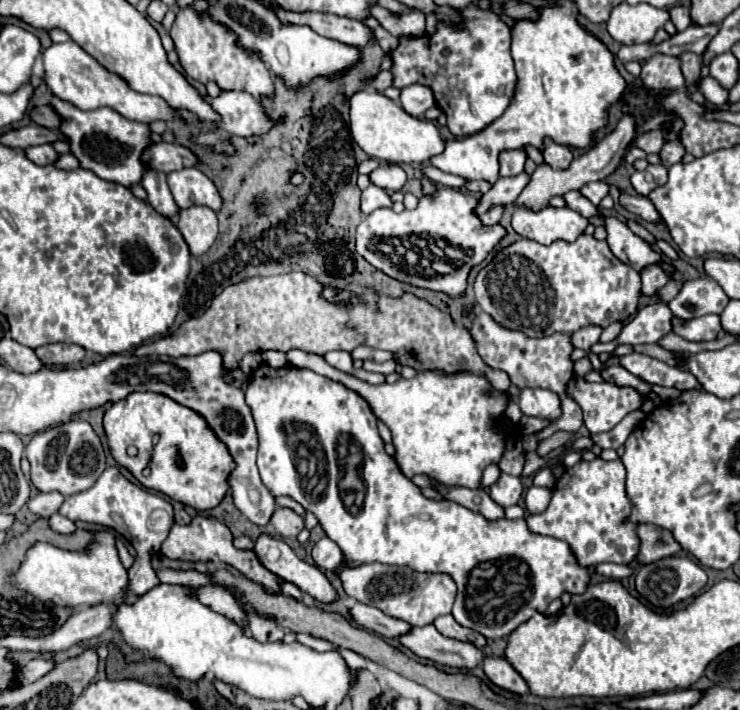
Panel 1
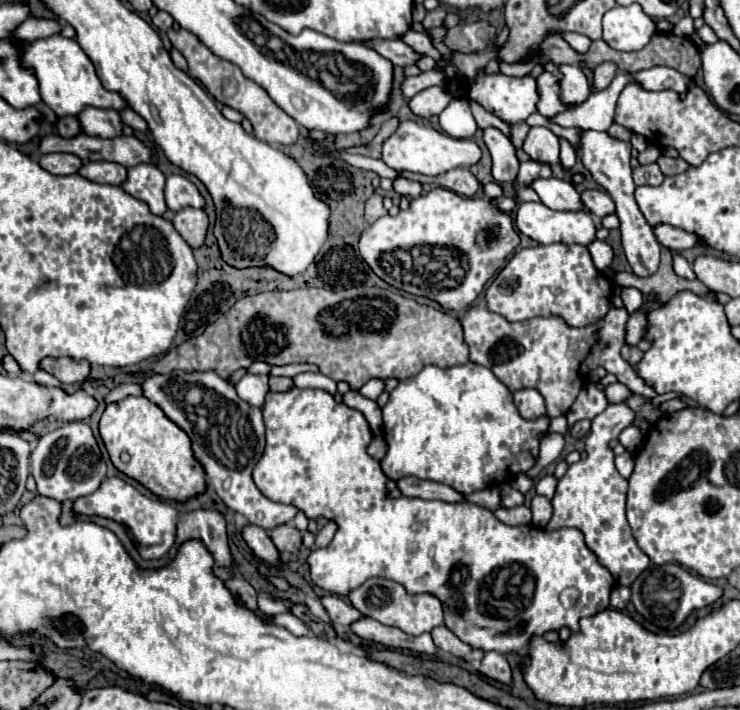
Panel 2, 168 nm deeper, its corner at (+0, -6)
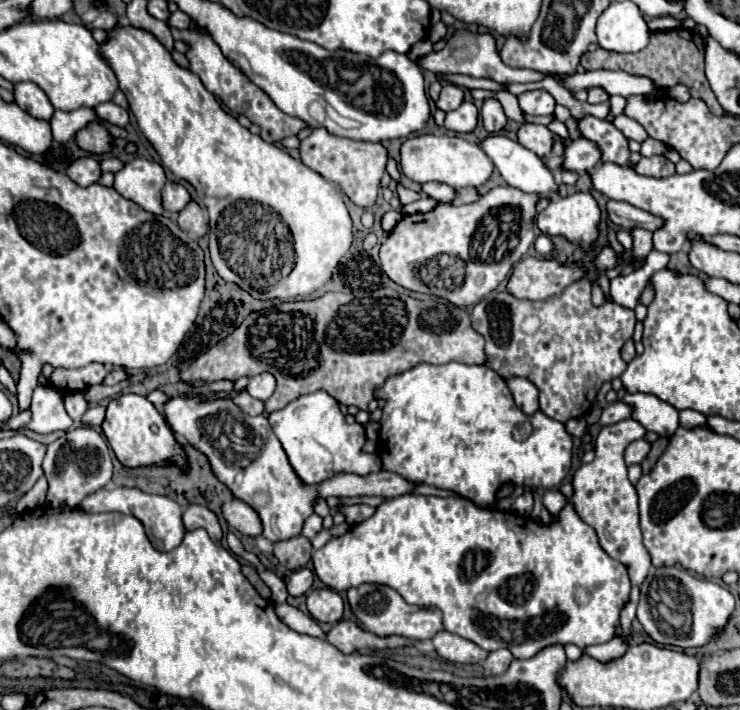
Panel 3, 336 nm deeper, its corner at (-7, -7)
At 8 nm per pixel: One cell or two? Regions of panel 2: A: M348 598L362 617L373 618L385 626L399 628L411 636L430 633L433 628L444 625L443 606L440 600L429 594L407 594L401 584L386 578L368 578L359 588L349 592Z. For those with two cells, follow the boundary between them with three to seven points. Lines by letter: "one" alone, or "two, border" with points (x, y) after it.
A: one

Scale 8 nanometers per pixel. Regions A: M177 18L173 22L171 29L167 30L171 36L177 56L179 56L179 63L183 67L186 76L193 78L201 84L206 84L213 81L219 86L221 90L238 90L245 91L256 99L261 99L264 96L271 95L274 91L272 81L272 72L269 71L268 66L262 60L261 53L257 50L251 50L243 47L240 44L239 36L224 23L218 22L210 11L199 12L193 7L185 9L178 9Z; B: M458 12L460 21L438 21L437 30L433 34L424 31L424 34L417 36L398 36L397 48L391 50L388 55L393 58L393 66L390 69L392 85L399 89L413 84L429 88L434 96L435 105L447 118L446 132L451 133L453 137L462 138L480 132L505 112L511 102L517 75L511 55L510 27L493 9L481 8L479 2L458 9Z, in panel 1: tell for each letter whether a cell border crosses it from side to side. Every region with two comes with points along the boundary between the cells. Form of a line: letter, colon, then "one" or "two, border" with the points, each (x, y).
A: one
B: one

